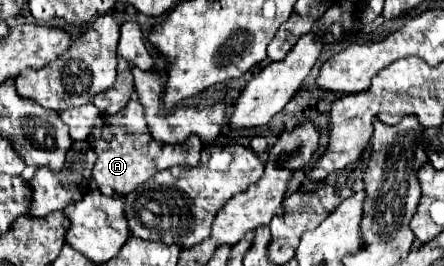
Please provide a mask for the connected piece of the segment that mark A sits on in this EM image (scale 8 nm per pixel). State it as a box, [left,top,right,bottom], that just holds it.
[89,99,173,195]

